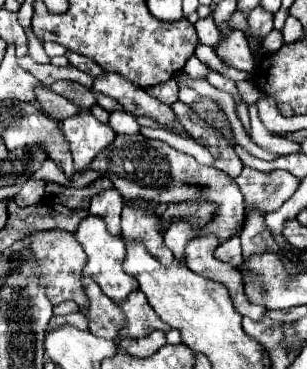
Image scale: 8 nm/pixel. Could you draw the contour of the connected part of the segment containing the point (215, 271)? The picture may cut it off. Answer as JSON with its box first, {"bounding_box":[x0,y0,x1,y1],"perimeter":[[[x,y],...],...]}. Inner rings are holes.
{"bounding_box":[184,233,266,319],"perimeter":[[[212,233],[188,241],[186,251],[184,251],[186,267],[210,281],[222,283],[228,289],[232,301],[234,301],[234,307],[240,315],[248,315],[252,319],[262,319],[266,309],[248,301],[248,297],[243,291],[242,276],[232,269],[232,265],[214,259],[214,251],[218,245],[220,245],[220,241]]]}

